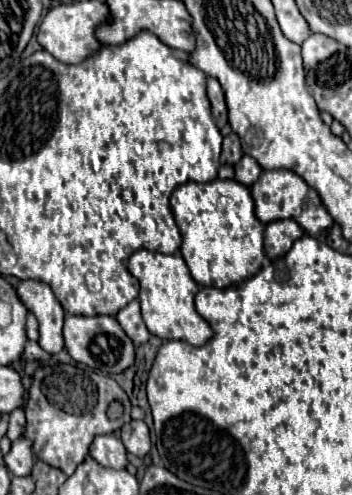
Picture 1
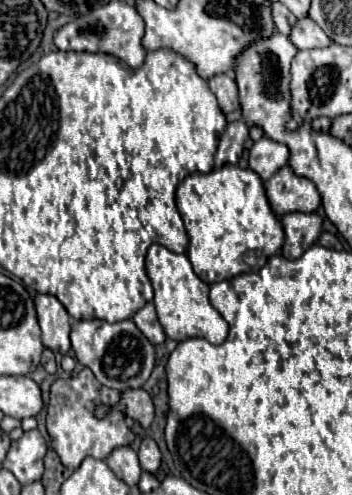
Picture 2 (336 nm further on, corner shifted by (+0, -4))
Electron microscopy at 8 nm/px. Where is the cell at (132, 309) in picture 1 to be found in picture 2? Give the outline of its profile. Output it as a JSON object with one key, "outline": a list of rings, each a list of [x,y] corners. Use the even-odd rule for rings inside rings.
{"outline":[[[147,302],[135,316],[133,316],[133,322],[137,324],[137,328],[147,336],[147,340],[151,344],[163,344],[165,342],[165,332],[163,332],[163,326],[159,324],[157,320],[157,312],[155,312],[155,306],[153,302]]]}

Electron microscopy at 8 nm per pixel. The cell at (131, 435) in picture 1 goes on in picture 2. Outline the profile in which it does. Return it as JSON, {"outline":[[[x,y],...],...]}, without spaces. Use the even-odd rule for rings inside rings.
{"outline":[[[143,438],[141,440],[141,446],[139,446],[139,462],[141,462],[141,468],[149,474],[155,474],[161,466],[161,452],[159,452],[159,446],[155,444],[153,438]]]}

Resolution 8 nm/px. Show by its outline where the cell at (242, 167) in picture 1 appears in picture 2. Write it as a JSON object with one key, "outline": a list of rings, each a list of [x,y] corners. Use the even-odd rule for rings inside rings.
{"outline":[[[267,136],[257,140],[249,150],[249,168],[263,180],[269,180],[279,168],[289,162],[289,148]]]}

